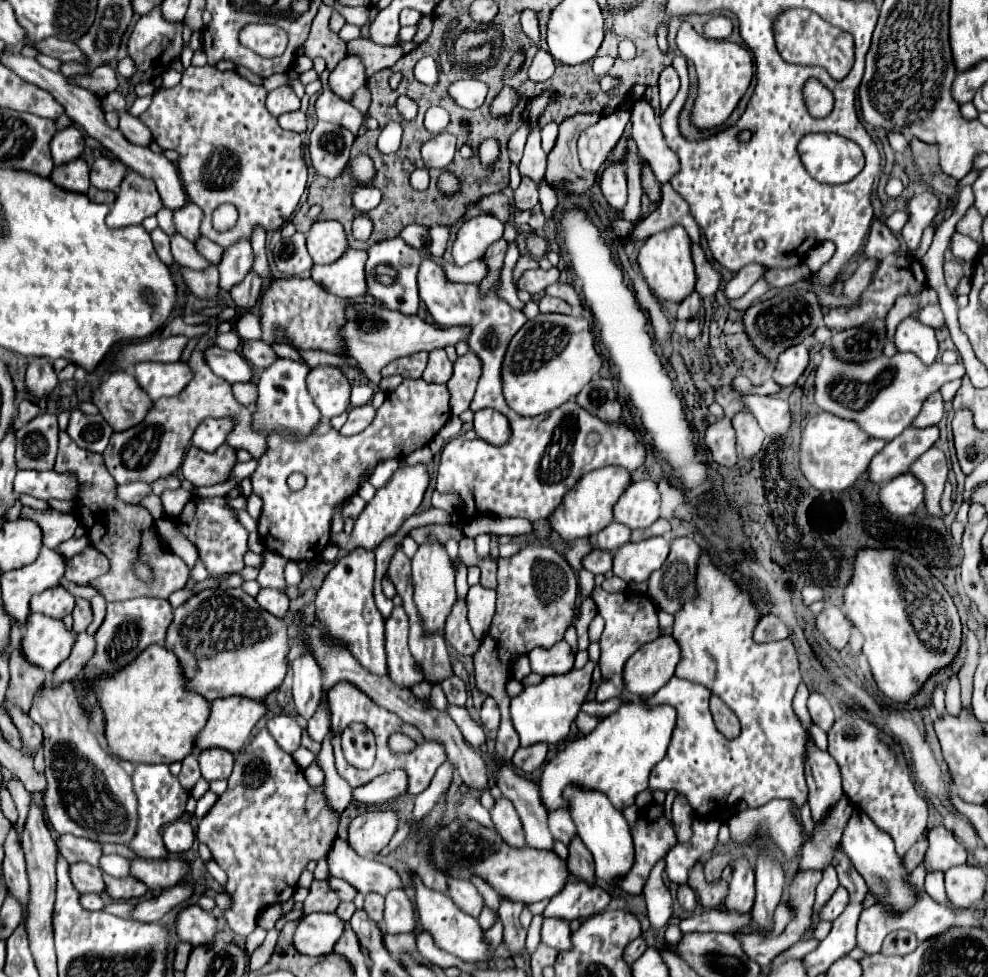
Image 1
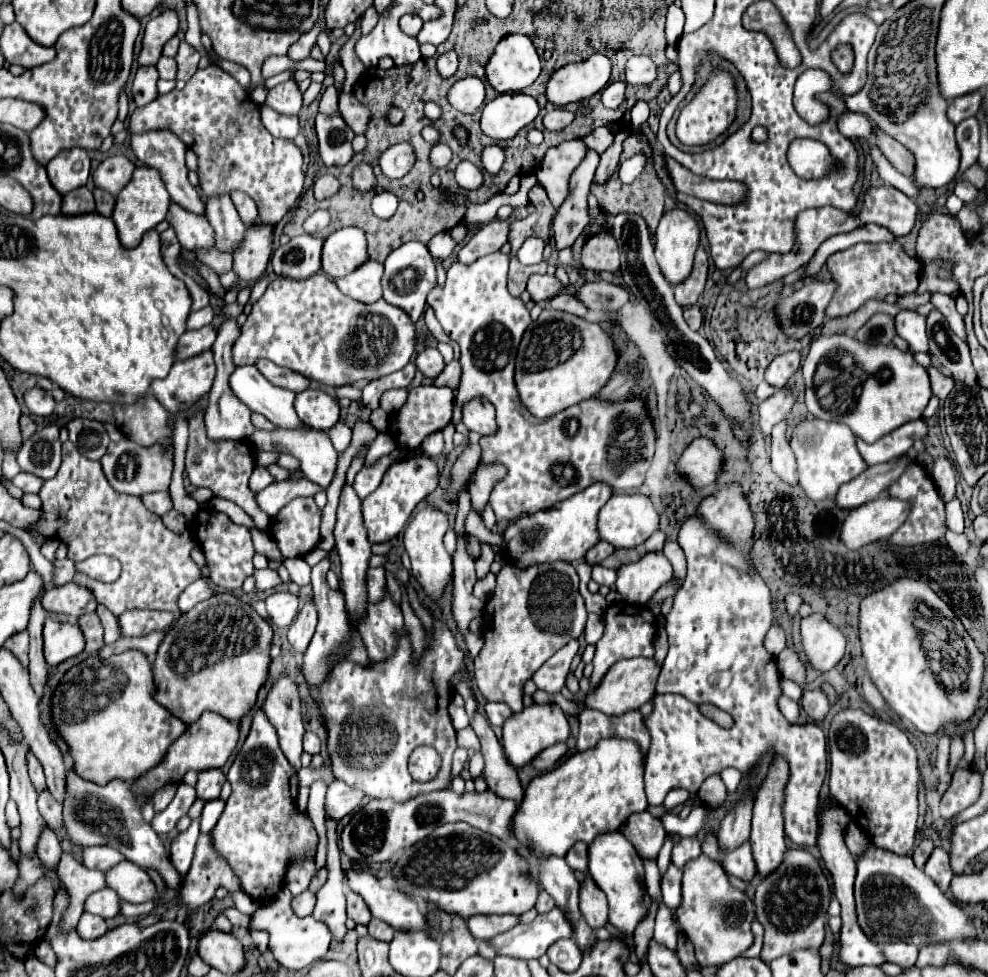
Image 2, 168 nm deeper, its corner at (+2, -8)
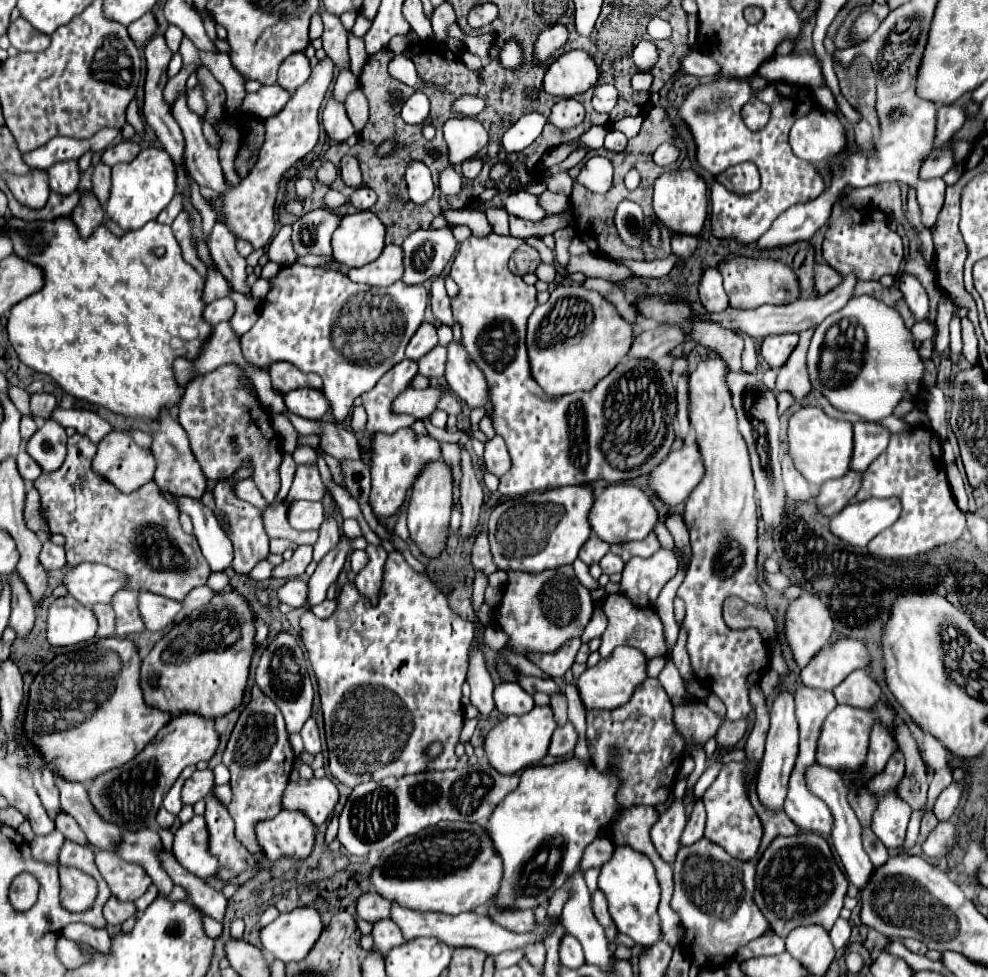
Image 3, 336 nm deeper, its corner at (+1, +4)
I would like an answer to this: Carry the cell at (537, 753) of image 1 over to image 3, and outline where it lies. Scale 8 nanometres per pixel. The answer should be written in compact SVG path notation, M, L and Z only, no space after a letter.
M567 722L565 726L557 728L553 738L551 738L551 746L549 746L549 756L569 756L575 748L575 742L577 742L577 732L573 728L571 722Z

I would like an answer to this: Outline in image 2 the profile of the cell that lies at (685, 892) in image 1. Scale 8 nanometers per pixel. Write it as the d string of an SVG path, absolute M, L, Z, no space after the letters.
M670 862L668 870L662 876L662 896L670 910L676 910L680 906L680 880L682 880L682 870Z

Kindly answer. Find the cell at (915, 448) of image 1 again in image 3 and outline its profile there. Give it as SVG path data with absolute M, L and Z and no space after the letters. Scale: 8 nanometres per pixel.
M849 470L845 476L829 480L821 486L817 494L817 506L825 512L825 516L833 516L855 500L859 488L861 488L861 472Z

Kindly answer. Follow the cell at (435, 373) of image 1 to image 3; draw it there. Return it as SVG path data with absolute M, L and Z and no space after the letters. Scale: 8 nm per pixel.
M423 322L413 340L407 346L407 358L421 360L427 352L431 352L437 346L437 328L433 324Z

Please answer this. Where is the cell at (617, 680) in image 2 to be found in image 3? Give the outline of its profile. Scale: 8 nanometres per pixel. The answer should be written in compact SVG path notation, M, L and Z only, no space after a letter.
M617 646L611 656L603 658L597 666L587 668L579 680L577 680L577 688L581 694L581 700L585 704L585 708L617 708L621 704L625 704L629 700L629 696L633 696L635 688L639 684L643 684L643 680L647 678L647 658L641 650L637 648L629 648L629 646Z

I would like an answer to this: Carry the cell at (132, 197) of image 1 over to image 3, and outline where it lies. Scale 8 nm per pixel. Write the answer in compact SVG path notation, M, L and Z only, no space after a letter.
M163 148L141 150L133 162L113 166L113 188L107 202L107 214L123 230L139 230L173 200L175 196L175 164Z

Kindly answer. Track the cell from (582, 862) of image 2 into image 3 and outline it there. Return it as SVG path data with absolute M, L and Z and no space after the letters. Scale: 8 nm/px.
M599 836L595 838L583 852L583 858L581 858L581 864L579 864L579 870L587 870L591 866L599 868L605 860L609 860L609 854L613 852L613 842L607 838L607 836Z

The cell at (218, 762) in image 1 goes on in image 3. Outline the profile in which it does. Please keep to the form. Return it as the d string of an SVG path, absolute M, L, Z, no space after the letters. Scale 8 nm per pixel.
M207 768L207 770L195 770L193 776L185 782L185 788L181 792L181 798L183 798L183 804L195 804L199 800L203 800L215 786L215 776L213 776L213 770Z

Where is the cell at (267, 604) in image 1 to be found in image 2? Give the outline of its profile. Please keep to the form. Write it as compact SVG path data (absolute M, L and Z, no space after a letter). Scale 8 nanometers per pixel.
M280 590L280 592L274 592L266 598L266 610L272 618L272 624L280 626L280 628L286 628L294 622L294 618L298 616L298 596L296 594L290 594L286 590Z

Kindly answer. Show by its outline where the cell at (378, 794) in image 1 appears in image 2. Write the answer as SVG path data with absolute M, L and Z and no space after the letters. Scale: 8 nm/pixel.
M334 780L326 792L326 804L324 804L326 818L332 818L338 822L346 814L352 814L356 808L360 808L362 800L364 800L364 794L360 790L350 788L340 780Z

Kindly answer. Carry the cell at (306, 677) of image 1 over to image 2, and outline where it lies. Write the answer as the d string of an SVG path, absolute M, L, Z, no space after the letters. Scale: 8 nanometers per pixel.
M310 598L288 630L288 640L296 652L306 652L306 648L314 636L316 624L318 624L318 612L314 606L314 598Z

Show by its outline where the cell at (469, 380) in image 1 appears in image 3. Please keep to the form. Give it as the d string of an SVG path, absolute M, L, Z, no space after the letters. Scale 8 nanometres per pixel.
M437 346L419 360L419 374L427 378L441 378L445 374L445 364L447 364L447 348Z

